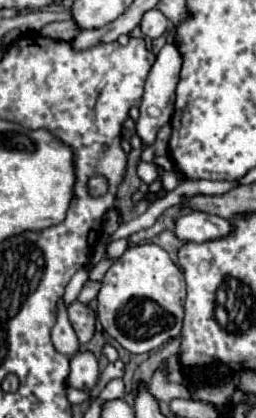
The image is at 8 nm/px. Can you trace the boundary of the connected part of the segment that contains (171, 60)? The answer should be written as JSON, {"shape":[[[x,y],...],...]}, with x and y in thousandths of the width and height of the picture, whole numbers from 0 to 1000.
{"shape":[[[672,103],[641,108],[570,189],[563,237],[547,246],[547,285],[531,313],[570,347],[594,347],[609,318],[680,270],[680,203],[703,175],[703,127]]]}

